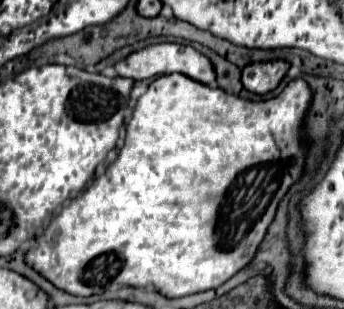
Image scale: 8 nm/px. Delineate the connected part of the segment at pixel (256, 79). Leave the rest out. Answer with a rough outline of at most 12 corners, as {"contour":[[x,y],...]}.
{"contour":[[284,60],[248,64],[242,84],[254,94],[268,94],[286,76]]}

